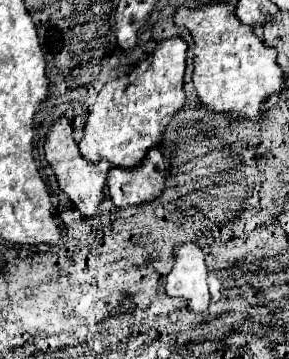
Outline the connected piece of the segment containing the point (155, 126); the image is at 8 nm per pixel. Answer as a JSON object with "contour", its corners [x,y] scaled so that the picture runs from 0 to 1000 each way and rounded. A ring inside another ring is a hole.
{"contour":[[[585,106],[585,111],[557,117],[509,167],[481,173],[446,212],[384,223],[356,240],[356,251],[336,267],[336,284],[322,290],[322,301],[294,334],[287,384],[273,396],[273,418],[294,446],[308,446],[315,457],[336,457],[343,446],[370,446],[398,468],[460,474],[495,451],[495,440],[509,435],[509,423],[522,412],[557,401],[557,373],[571,368],[585,334],[640,295],[640,279],[647,279],[647,267],[633,256],[640,145],[647,145],[647,123],[626,106]]]}

